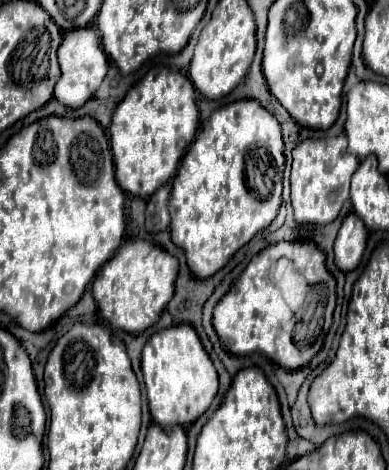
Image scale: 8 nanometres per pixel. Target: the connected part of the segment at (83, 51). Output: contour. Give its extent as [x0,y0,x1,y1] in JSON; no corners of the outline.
[55,26,107,108]

